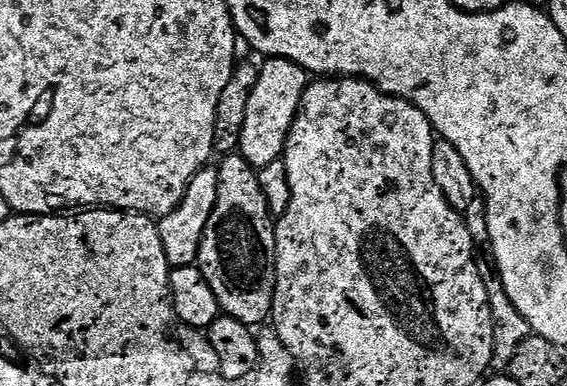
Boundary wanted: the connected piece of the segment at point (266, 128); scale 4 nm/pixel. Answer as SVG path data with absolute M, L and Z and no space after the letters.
M268 58L260 66L257 85L253 85L249 105L245 109L245 129L241 129L238 150L238 154L243 155L251 167L258 169L269 165L269 161L283 158L289 129L297 117L308 82L308 72L291 59Z

